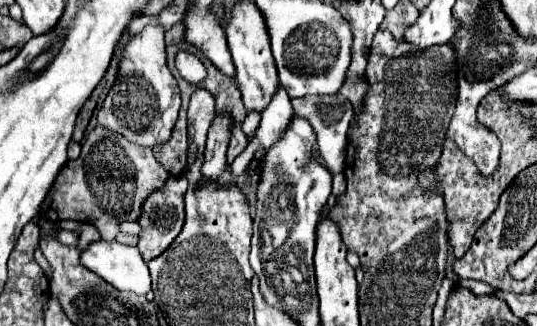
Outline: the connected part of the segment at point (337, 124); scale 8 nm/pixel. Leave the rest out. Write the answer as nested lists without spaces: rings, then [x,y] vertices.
[[[307,95],[291,99],[293,111],[297,117],[303,117],[311,123],[311,127],[317,133],[317,145],[321,151],[321,157],[325,159],[327,169],[337,175],[345,167],[345,143],[347,143],[347,129],[353,119],[353,107],[349,101],[341,99],[339,95]]]

